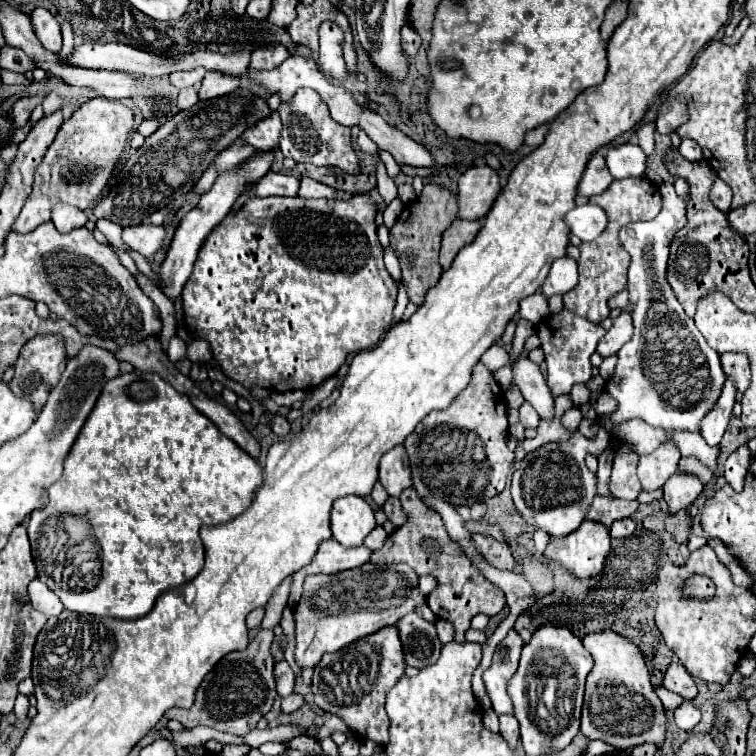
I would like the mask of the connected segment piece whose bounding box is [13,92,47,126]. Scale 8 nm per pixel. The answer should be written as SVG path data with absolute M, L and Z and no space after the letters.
M43 92L41 96L25 96L25 98L19 98L15 104L13 104L13 116L15 116L15 124L19 126L25 126L29 122L29 116L33 112L33 108L37 104L41 104L45 100L47 92Z

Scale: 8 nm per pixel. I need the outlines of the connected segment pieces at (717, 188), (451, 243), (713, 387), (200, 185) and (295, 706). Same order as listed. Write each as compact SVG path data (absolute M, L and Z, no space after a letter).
M717 178L715 184L713 184L713 188L711 188L711 202L713 202L719 210L729 212L729 208L731 208L731 198L733 198L731 188L729 188L727 184L723 184L721 178Z
M455 220L451 224L451 228L447 228L447 232L443 234L443 242L441 242L441 254L439 254L439 262L443 266L443 270L447 270L453 262L453 258L457 256L457 252L471 244L477 236L477 232L481 230L481 222L479 220Z
M661 184L659 190L663 198L661 212L649 222L629 222L619 230L621 246L631 254L627 290L635 332L617 352L619 362L605 384L605 392L617 400L617 410L605 418L615 426L631 418L641 418L663 430L699 432L699 422L711 412L721 396L725 374L719 354L683 312L667 284L665 270L669 244L685 224L687 200L675 192L673 184Z
M209 168L209 170L197 180L197 184L193 186L191 192L193 192L195 196L203 196L207 190L211 190L213 182L215 182L215 168Z
M291 694L291 696L285 696L283 698L283 704L281 704L281 712L285 712L285 714L291 714L291 712L295 712L295 710L299 710L301 706L305 704L305 698L301 696L301 694Z

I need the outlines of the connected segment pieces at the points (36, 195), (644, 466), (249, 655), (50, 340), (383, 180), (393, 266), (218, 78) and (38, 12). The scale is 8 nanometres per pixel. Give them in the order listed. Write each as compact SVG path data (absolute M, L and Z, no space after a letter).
M91 98L77 108L59 128L55 140L47 148L43 160L35 168L33 190L15 220L13 230L31 232L35 226L51 220L51 208L57 202L77 206L79 210L93 208L103 192L135 132L135 114L121 102L107 98Z
M673 442L661 444L655 452L639 456L637 476L645 490L661 488L669 476L677 472L679 462L679 448Z
M259 630L259 634L249 642L243 652L231 652L223 656L197 688L195 704L189 710L171 708L165 712L165 718L179 720L187 730L197 726L209 726L235 736L243 736L253 730L257 722L271 710L277 696L273 674L275 660L271 654L273 638L273 630Z
M47 334L47 336L35 336L31 338L23 348L21 354L15 362L15 376L9 382L11 390L17 396L31 396L31 400L35 400L35 410L39 412L41 406L45 404L49 390L59 382L61 372L67 364L67 352L63 346L63 336L61 334Z
M377 162L377 188L379 188L379 194L383 196L385 204L389 204L393 198L397 198L397 186L395 186L395 182L387 176L383 162Z
M387 246L387 248L385 248L385 266L387 266L389 274L393 276L393 280L395 280L395 282L399 282L399 278L401 278L399 260L397 260L397 254L395 254L395 250L393 250L391 246Z
M209 70L199 88L199 100L209 100L209 98L231 94L237 86L239 86L239 76Z
M35 6L31 10L31 24L33 24L33 30L35 30L39 42L43 44L43 48L47 48L49 52L61 50L61 30L59 30L57 16L53 16L43 6Z

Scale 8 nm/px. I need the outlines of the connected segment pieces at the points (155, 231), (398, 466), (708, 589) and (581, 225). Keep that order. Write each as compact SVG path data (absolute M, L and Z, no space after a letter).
M139 224L123 228L125 244L147 258L151 258L157 250L161 250L163 238L165 238L165 228L155 224Z
M403 446L389 450L379 464L379 482L389 496L399 496L407 486L411 486L411 468L407 468L407 452Z
M689 576L687 586L683 586L683 594L689 598L689 594L697 594L699 600L709 600L713 596L713 582L707 576Z
M585 204L585 206L575 206L565 214L565 224L569 226L571 234L581 238L583 242L595 240L607 226L607 216L605 212L595 206L595 204Z

